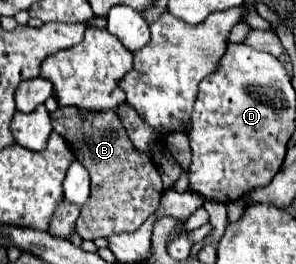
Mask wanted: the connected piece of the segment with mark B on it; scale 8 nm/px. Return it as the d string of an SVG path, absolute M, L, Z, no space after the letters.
M59 107L51 113L53 131L59 133L79 163L91 175L91 197L77 219L77 233L83 239L133 233L157 209L163 195L163 181L147 153L135 151L119 115L115 111L79 111L77 107Z

